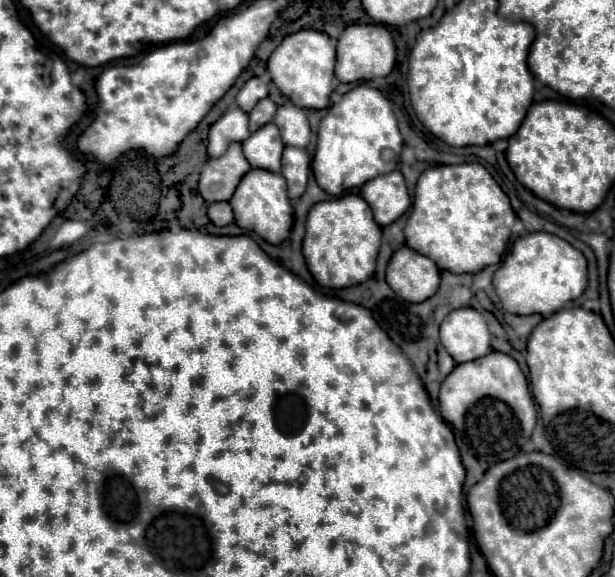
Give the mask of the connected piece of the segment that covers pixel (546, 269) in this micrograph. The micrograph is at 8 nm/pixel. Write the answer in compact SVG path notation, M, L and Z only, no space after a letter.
M528 233L514 241L512 251L494 273L494 289L506 311L516 315L550 315L566 303L576 301L588 283L586 257L568 241L552 233Z

